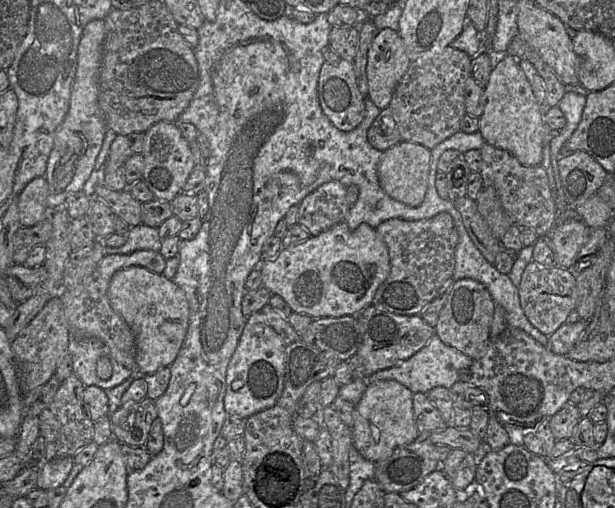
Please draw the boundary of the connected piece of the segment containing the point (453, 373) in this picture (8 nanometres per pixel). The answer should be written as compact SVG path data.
M434 334L430 341L421 350L399 364L379 370L367 376L367 384L380 380L396 380L412 393L428 393L431 389L442 386L450 389L460 380L461 372L471 367L473 359L456 348L446 345L438 335Z

